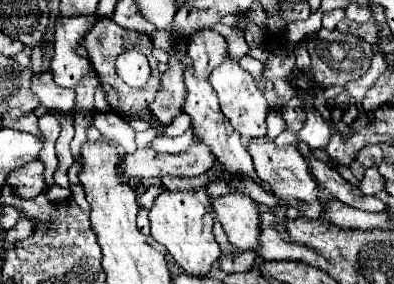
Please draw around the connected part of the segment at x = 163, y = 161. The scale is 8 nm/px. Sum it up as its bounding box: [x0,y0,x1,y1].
[122,143,214,179]

